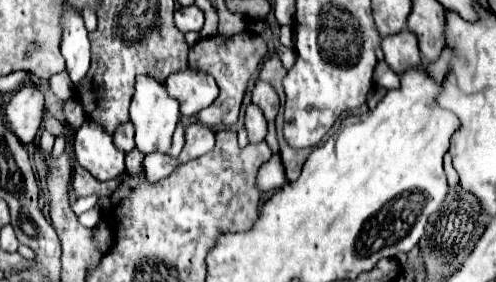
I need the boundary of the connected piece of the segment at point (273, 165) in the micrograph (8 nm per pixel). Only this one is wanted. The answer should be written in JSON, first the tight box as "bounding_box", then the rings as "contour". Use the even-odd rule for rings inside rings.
{"bounding_box":[259,153,287,191],"contour":[[[275,153],[261,169],[259,169],[259,189],[261,191],[271,191],[271,189],[281,189],[287,179],[283,171],[283,161],[279,159],[279,153]]]}

